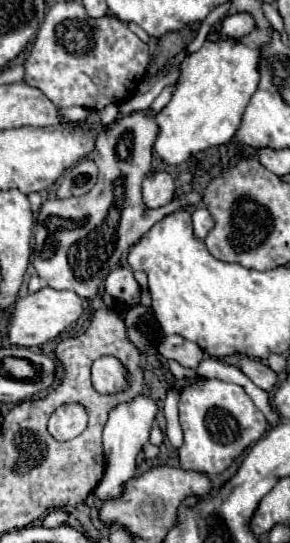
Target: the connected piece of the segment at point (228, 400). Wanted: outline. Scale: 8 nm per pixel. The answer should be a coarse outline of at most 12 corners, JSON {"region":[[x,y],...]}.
{"region":[[241,385],[181,391],[181,469],[223,473],[267,431]]}

